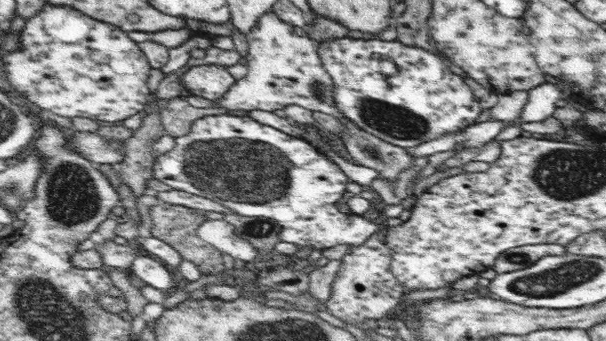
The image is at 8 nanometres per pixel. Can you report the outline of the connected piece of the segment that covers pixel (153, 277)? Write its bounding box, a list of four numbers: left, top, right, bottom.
[130,256,175,292]

